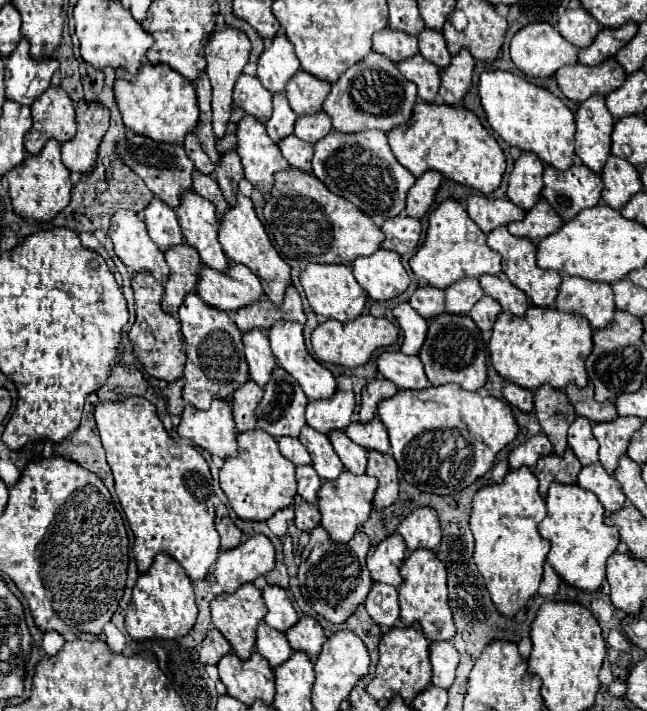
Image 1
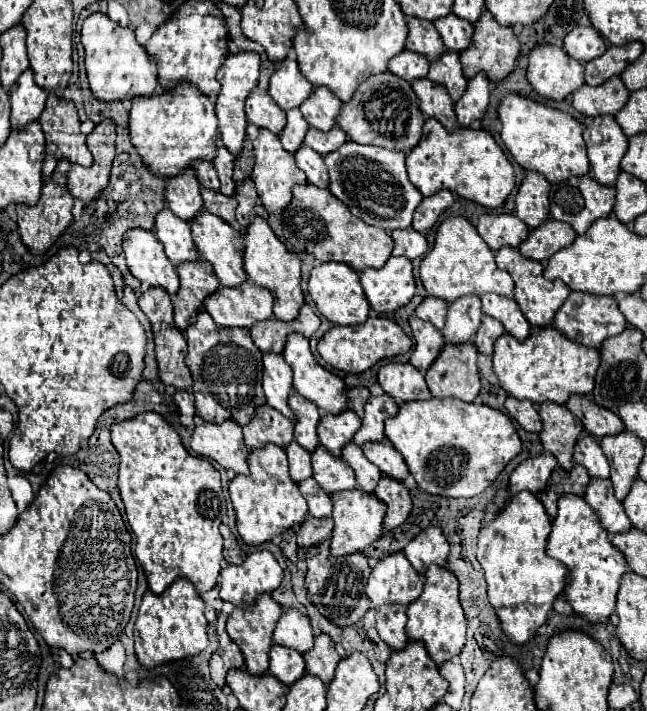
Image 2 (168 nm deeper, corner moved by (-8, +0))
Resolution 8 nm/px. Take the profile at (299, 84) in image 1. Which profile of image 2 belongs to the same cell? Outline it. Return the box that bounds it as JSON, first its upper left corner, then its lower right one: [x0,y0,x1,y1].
[299,87,341,131]

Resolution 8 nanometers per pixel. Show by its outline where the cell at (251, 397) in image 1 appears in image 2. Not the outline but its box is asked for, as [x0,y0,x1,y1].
[243,405,293,449]

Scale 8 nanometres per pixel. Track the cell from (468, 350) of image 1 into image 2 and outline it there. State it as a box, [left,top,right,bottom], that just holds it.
[427,341,481,401]

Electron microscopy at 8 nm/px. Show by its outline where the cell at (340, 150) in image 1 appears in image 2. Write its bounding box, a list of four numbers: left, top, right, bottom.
[325,141,423,231]

